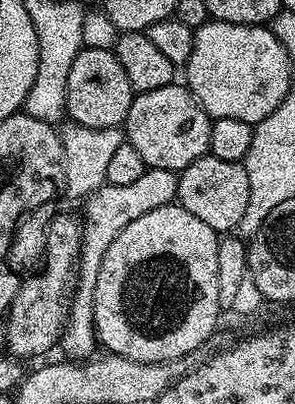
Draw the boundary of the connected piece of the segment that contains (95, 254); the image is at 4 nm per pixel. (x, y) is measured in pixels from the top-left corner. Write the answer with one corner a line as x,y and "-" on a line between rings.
146,168
145,174
136,183
131,183
131,187
104,184
96,193
84,198
85,213
83,212
81,223
81,259
77,262
77,287
73,291
65,331
59,342
60,348
65,348
66,358
89,359
98,352
97,329
93,325
93,296
103,255
107,255
107,247
111,247
115,235
119,235
119,231
127,227
127,223
135,223
139,215
147,215
147,211
155,211
155,207
176,202
177,179
178,174
172,169

